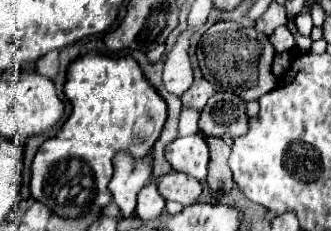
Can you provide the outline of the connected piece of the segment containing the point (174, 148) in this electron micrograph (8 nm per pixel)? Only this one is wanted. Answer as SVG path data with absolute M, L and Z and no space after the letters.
M200 132L178 136L174 142L166 146L166 160L172 164L176 172L184 172L202 182L206 178L208 166L206 138Z

